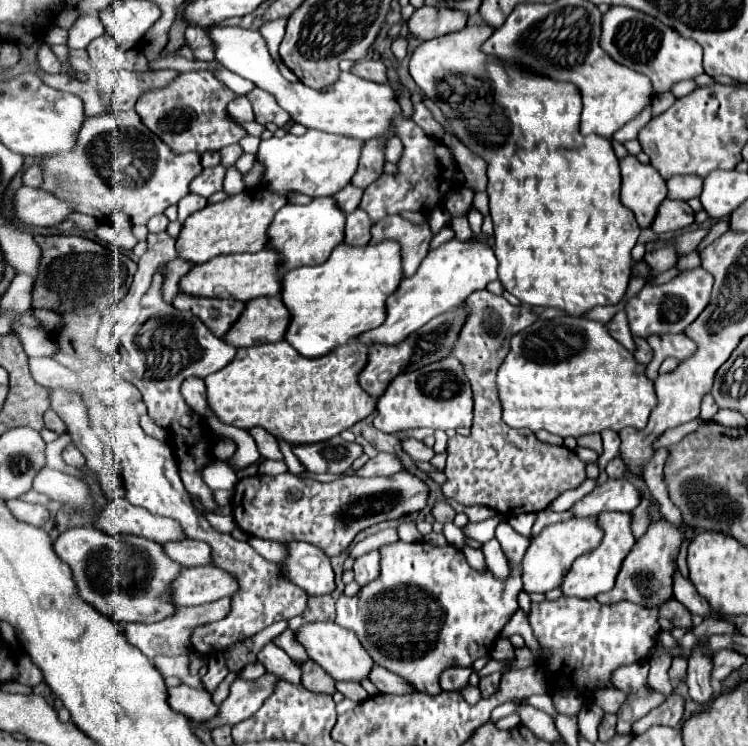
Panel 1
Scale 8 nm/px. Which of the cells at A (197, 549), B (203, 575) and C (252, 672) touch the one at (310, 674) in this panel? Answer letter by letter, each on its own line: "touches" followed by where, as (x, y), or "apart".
A: apart
B: apart
C: apart

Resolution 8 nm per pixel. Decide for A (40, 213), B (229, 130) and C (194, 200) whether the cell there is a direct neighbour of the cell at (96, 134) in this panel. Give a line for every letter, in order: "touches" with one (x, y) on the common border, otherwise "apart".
A: touches (59, 197)
B: touches (161, 138)
C: touches (182, 197)

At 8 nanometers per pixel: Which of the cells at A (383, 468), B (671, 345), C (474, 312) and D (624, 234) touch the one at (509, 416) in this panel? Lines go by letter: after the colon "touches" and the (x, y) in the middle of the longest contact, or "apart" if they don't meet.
A: apart
B: touches (648, 375)
C: touches (498, 391)
D: touches (575, 315)

